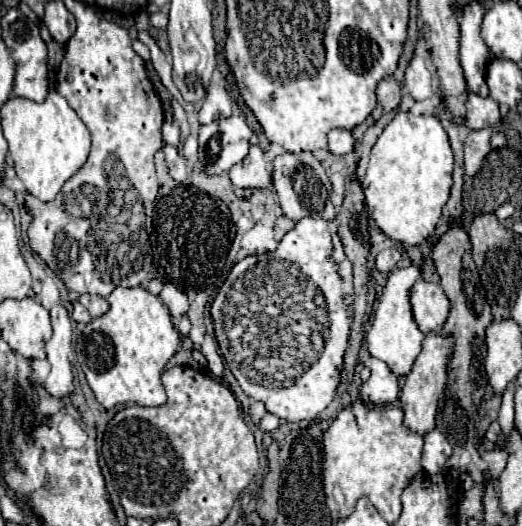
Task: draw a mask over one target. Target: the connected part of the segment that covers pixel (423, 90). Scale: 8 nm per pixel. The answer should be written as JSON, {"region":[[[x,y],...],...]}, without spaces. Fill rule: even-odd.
{"region":[[[413,56],[411,64],[405,70],[405,86],[415,100],[425,100],[435,94],[433,72],[421,56]]]}

